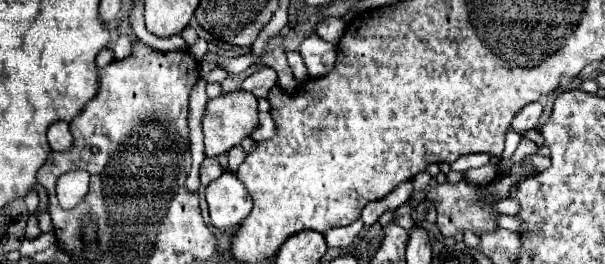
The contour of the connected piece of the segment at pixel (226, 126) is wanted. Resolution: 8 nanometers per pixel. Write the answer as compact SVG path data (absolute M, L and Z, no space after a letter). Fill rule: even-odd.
M230 92L226 96L208 100L202 128L204 128L206 156L218 156L234 146L240 146L240 142L258 128L258 98L248 92Z

